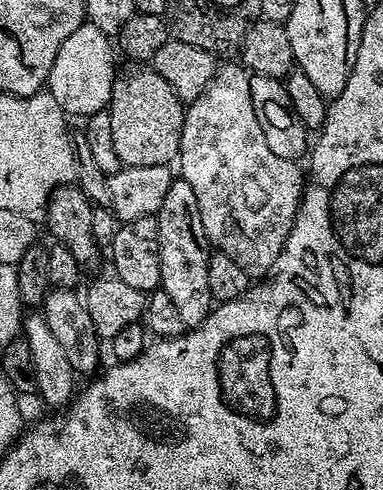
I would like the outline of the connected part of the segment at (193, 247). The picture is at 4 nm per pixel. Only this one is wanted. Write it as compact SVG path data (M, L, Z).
M174 178L156 216L159 225L160 290L165 291L167 297L171 297L171 305L175 305L186 328L198 327L215 306L211 289L207 286L211 244L203 229L203 217L199 217L199 201L195 201L195 192L185 179Z

